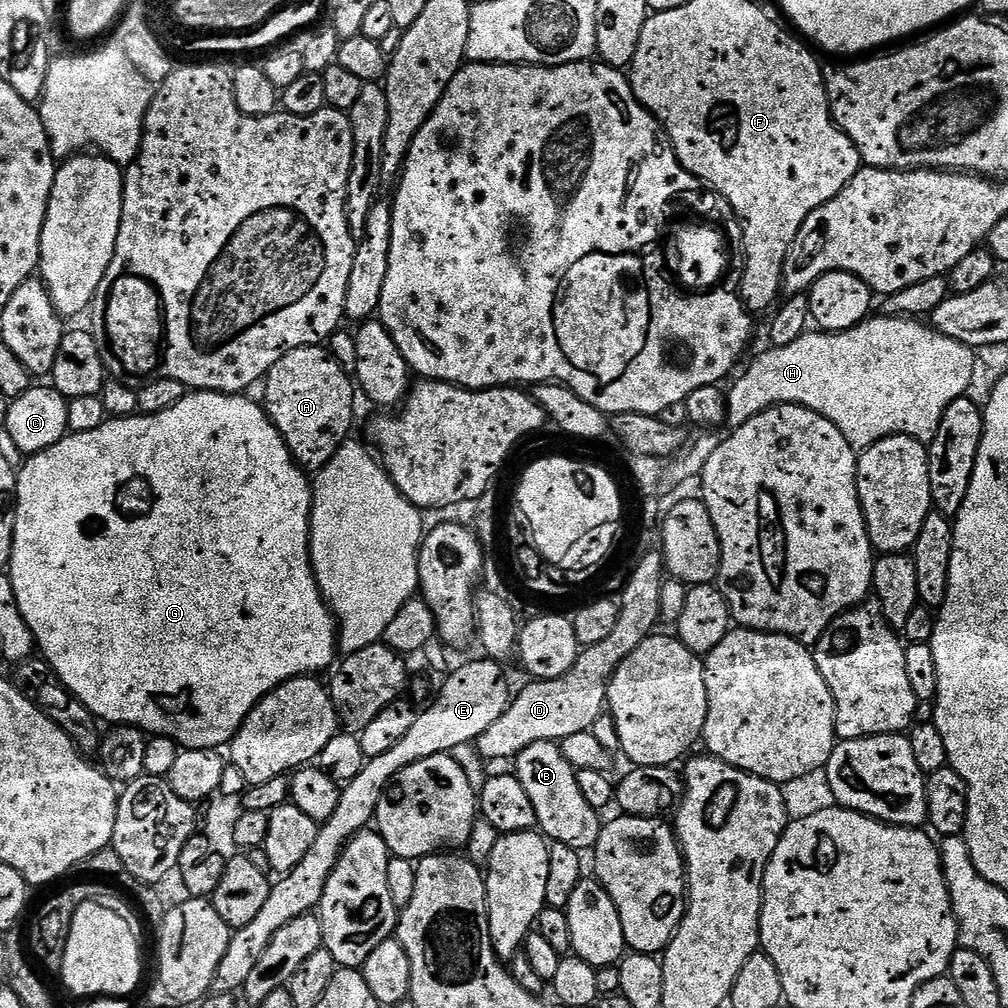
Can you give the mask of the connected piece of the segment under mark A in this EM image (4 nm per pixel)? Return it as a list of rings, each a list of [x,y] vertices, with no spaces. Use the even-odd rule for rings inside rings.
[[[311,344],[305,348],[295,348],[285,352],[282,358],[278,358],[278,362],[274,362],[274,366],[264,377],[263,388],[262,407],[268,413],[273,426],[284,437],[292,459],[305,473],[319,472],[349,439],[348,431],[352,428],[352,415],[356,412],[356,396],[358,397],[353,377],[342,370],[342,366],[333,358],[327,347]]]

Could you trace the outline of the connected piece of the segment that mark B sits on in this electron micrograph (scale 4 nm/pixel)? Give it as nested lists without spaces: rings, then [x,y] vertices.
[[[546,740],[530,745],[514,760],[514,775],[522,782],[526,794],[530,794],[530,802],[534,802],[534,814],[539,831],[549,841],[565,844],[577,850],[595,849],[602,827],[601,813],[592,808],[582,798],[582,790],[578,790],[577,771],[566,762],[559,743]]]

